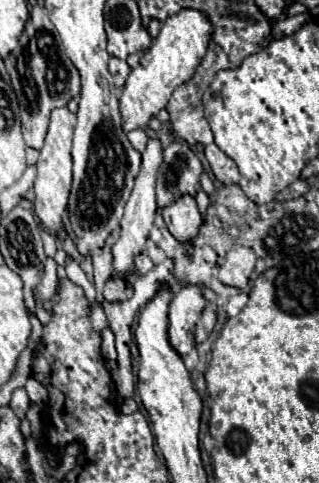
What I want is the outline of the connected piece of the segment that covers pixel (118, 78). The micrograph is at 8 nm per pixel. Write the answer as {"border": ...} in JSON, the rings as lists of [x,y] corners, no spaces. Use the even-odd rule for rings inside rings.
{"border":[[[111,58],[109,60],[109,72],[113,76],[113,82],[117,88],[123,88],[125,80],[127,80],[127,74],[129,74],[129,64],[125,60],[119,60],[119,58]]]}

